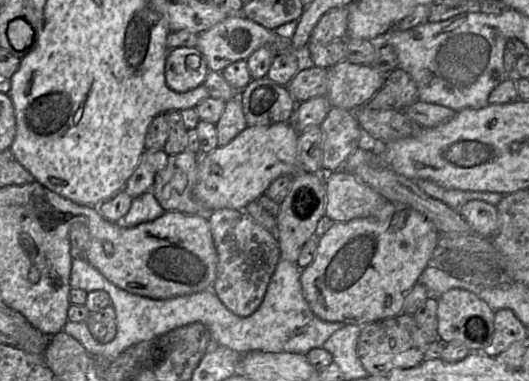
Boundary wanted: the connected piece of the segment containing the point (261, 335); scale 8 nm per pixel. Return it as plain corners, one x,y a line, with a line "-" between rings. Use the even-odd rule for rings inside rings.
76,256
71,263
69,280
71,289
82,289
87,293
98,290
105,291
109,295
111,306
115,311
117,332
115,338
111,342
100,343
91,335
86,321
67,321
63,327
63,331
80,342
92,357
103,357
109,361
114,360
126,348
136,343
150,340
156,336
195,322
203,323
208,327
213,343
237,351
240,354
246,354
250,351
263,351
306,355
314,348
323,347
324,343
330,338
330,336
337,330
343,328
346,323
327,322
313,313
303,294
300,282
301,271
302,269
297,263
292,263
281,258
275,268
260,307
252,315
248,317
240,317
231,312
211,289
162,300
151,299
129,293
108,281
97,269
90,265
83,256

